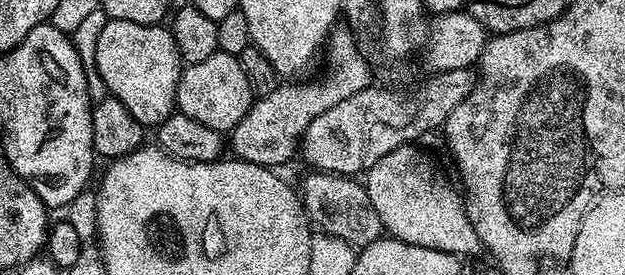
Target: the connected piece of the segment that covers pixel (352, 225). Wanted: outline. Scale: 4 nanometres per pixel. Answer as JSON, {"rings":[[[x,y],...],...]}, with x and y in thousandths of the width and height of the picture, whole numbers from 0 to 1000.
{"rings":[[[509,618],[493,629],[485,655],[485,684],[482,680],[482,724],[493,800],[512,847],[536,858],[574,909],[614,855],[610,793],[603,793],[603,764],[597,764],[597,735],[590,735],[587,687],[573,651]]]}

